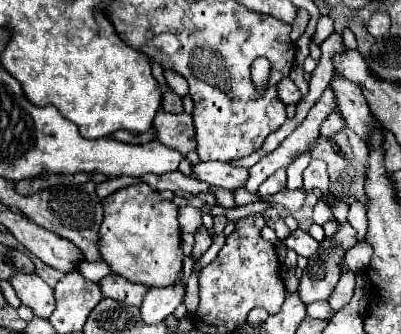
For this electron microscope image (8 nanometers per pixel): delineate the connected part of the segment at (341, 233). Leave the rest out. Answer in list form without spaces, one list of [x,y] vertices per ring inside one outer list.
[[[349,222],[339,224],[335,236],[325,236],[323,240],[325,246],[309,258],[301,284],[299,284],[299,294],[305,304],[317,302],[317,300],[327,300],[339,282],[339,276],[343,272],[343,258],[345,258],[345,240],[353,240],[353,246],[359,244],[357,232]]]

